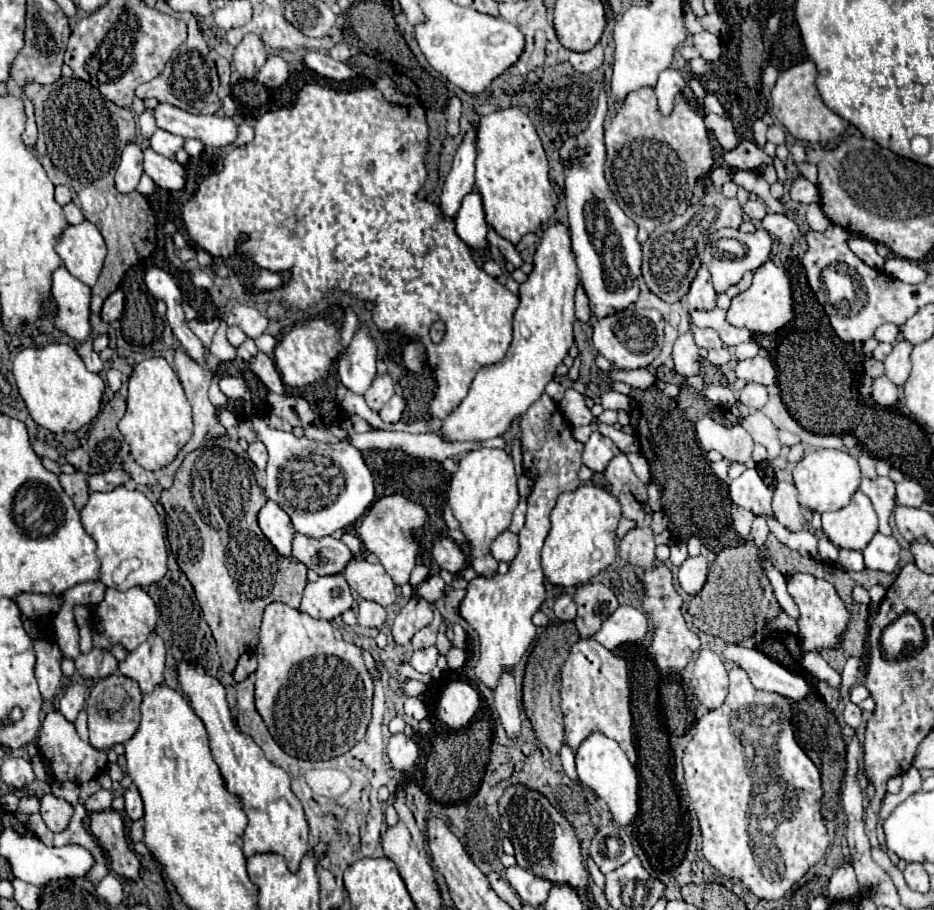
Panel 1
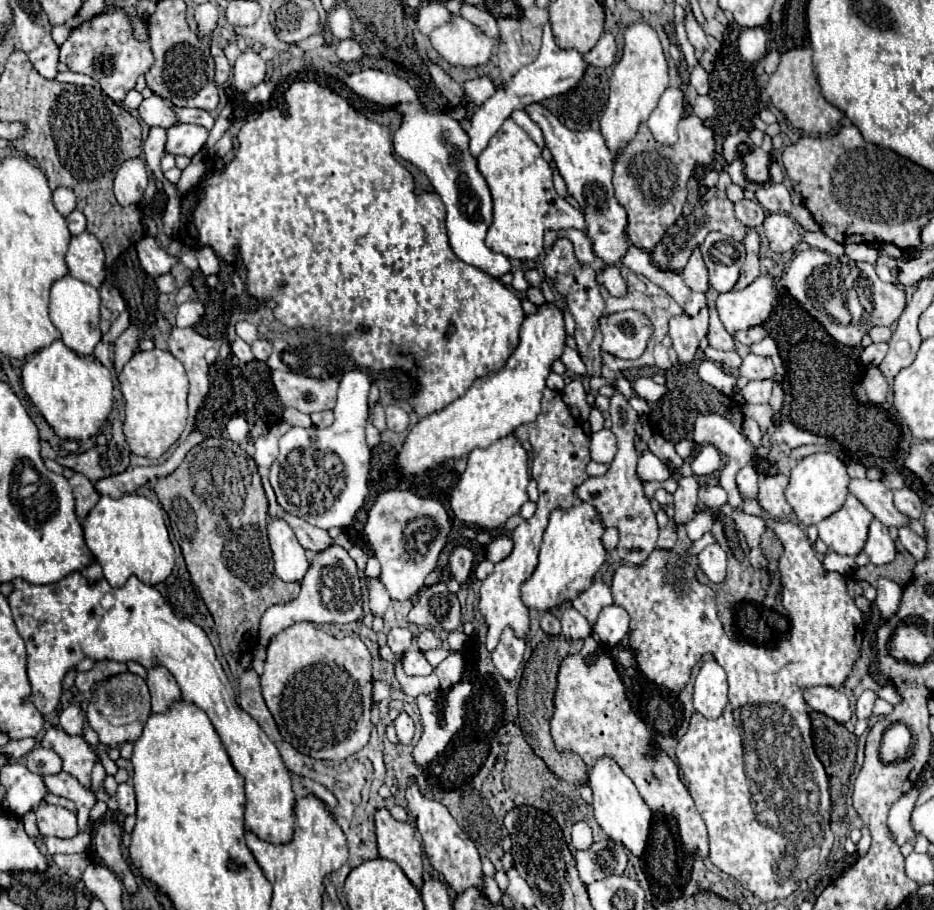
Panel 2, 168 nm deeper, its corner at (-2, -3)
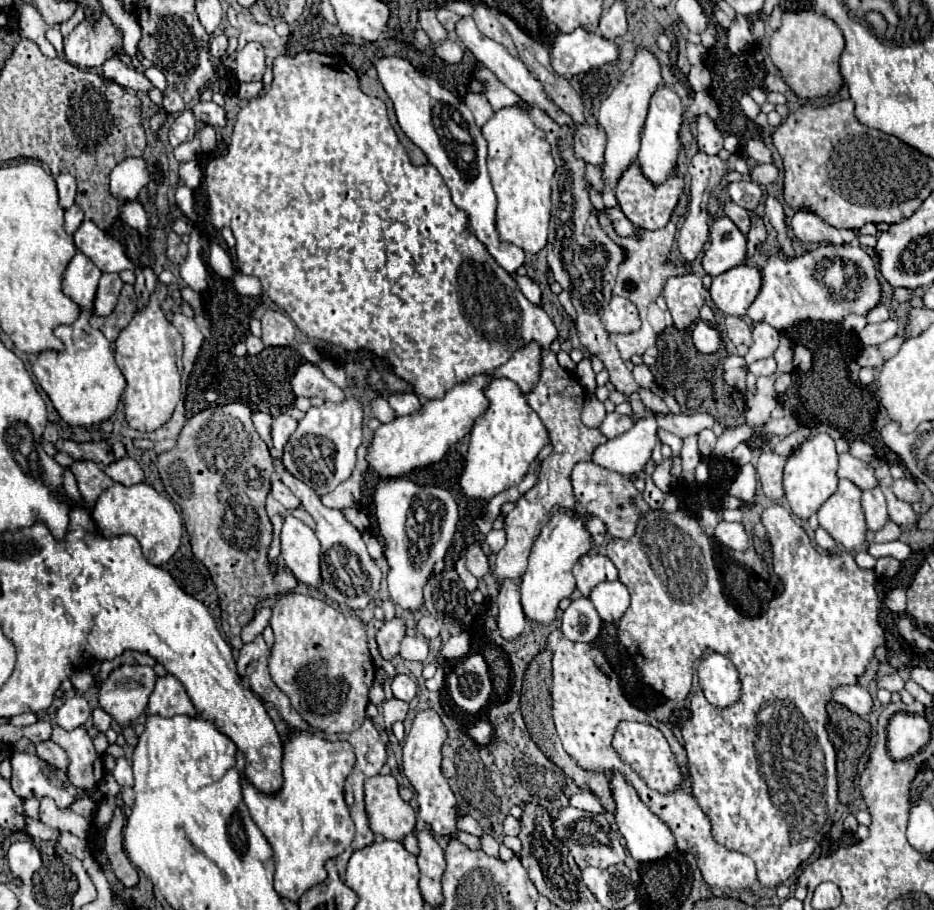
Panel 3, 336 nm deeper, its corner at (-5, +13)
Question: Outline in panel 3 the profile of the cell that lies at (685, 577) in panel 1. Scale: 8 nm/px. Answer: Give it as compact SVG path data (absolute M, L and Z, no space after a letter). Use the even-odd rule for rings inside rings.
M720 522L714 530L714 540L732 550L744 550L748 546L748 536L740 522Z

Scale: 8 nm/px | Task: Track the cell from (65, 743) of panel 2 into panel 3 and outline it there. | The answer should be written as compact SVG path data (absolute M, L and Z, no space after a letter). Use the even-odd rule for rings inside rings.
M58 724L52 726L52 740L62 746L70 756L70 768L68 778L76 788L92 790L98 786L98 782L104 778L104 764L102 756L94 750L92 738L88 736L86 728L74 728L64 730Z

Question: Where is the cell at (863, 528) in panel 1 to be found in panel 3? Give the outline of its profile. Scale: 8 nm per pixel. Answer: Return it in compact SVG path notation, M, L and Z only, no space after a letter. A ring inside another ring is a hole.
M840 480L836 494L832 494L818 510L818 522L820 526L844 548L848 550L856 550L864 546L864 538L866 538L866 520L864 520L864 512L860 506L860 496L862 490L852 484L850 480Z

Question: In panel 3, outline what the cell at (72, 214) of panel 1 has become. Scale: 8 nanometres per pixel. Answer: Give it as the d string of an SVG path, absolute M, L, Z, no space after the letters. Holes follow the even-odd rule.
M72 204L72 206L66 210L66 214L64 214L64 228L66 228L66 232L68 232L68 234L74 234L76 228L82 224L82 220L84 220L82 208L80 208L78 204Z

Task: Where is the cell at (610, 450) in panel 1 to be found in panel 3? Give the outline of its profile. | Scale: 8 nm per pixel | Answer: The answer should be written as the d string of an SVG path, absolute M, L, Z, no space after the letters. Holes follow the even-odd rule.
M612 412L612 414L606 414L606 418L598 430L606 438L616 438L616 436L622 436L624 432L628 432L632 426L634 426L634 422L628 416L620 416L618 412Z

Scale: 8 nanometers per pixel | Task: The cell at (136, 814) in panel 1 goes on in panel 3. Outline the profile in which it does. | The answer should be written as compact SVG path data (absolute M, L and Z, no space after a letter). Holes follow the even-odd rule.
M118 758L118 764L112 772L112 776L116 778L116 782L126 788L126 786L134 786L134 778L132 778L132 764L126 758Z

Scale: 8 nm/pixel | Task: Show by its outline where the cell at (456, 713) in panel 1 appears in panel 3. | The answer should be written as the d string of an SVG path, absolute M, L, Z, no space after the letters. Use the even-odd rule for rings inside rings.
M374 776L364 784L370 828L390 840L404 842L416 828L416 812L398 794L394 776Z

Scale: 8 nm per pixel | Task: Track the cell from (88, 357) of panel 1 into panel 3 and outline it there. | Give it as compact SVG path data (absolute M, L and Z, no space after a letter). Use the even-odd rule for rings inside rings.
M78 252L62 274L62 292L66 292L80 310L92 312L100 276L102 272L82 252Z

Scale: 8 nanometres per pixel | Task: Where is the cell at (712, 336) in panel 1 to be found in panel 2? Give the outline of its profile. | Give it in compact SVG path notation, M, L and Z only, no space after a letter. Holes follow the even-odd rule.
M709 287L707 292L705 293L707 298L707 306L709 310L709 344L713 346L713 348L717 348L717 350L737 350L735 348L735 340L733 340L733 336L723 328L723 324L721 324L721 320L719 319L719 315L715 306L715 302L719 293L713 288Z

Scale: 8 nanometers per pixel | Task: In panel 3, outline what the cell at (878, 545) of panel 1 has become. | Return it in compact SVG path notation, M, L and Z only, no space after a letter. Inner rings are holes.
M880 488L862 492L862 508L864 508L864 514L866 514L868 530L872 530L872 532L882 530L884 524L890 520L886 500L884 500L884 494L882 494Z

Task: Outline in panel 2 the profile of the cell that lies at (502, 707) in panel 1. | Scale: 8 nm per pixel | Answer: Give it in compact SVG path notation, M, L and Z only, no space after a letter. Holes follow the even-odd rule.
M505 628L499 638L499 644L491 652L493 664L503 674L503 678L507 680L515 678L515 672L519 670L523 660L523 652L525 652L525 640L515 636L511 628Z

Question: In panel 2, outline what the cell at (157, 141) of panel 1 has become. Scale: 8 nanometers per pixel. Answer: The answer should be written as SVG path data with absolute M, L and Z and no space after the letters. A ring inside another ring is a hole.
M179 124L167 130L167 152L177 156L195 156L207 142L209 130L199 124Z

